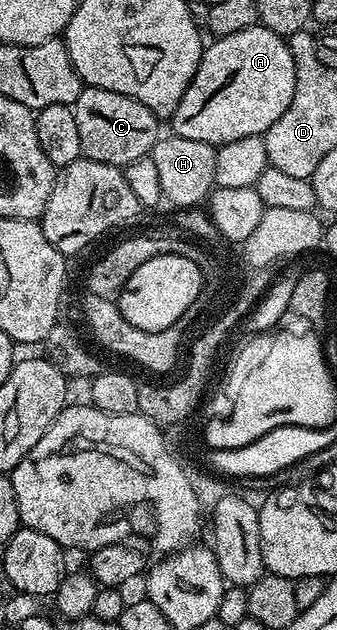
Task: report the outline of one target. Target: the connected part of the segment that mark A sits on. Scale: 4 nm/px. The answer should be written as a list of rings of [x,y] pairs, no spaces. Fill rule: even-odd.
[[[258,24],[251,28],[243,28],[243,32],[231,32],[231,36],[213,38],[210,43],[210,46],[208,43],[202,49],[199,68],[195,72],[191,84],[187,84],[187,92],[183,92],[183,100],[179,100],[179,108],[175,108],[171,119],[172,133],[183,136],[187,140],[203,140],[215,147],[223,145],[224,142],[243,140],[243,136],[255,136],[256,134],[263,136],[269,131],[271,124],[275,124],[275,120],[279,120],[279,116],[283,116],[283,112],[287,112],[287,108],[291,104],[291,96],[295,96],[295,60],[288,41],[282,35],[271,32],[267,27]]]

